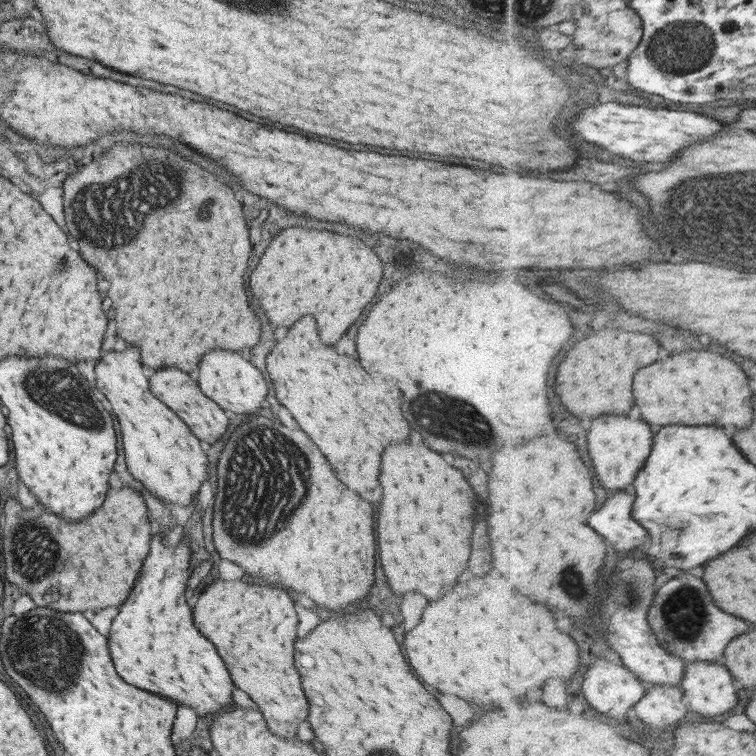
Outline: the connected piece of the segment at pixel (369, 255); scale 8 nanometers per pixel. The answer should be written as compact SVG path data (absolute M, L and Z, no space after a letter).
M292 226L282 230L266 248L260 264L254 268L250 276L250 290L252 296L258 300L258 304L262 306L262 310L268 314L270 324L290 328L302 316L310 314L318 322L322 342L330 346L336 344L344 336L344 332L364 314L366 306L374 302L380 280L382 280L382 262L372 252L372 248L368 248L360 240L328 232L310 236L306 228Z

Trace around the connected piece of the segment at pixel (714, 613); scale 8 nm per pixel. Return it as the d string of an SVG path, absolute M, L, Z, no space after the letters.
M684 572L661 586L650 609L649 621L660 642L672 654L691 662L724 661L724 654L734 638L750 630L750 624L746 620L734 614L726 614L722 608L718 608L708 584L692 572Z

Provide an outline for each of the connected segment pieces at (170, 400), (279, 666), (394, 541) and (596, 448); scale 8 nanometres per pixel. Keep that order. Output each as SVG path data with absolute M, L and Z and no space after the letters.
M176 368L160 370L152 378L149 378L149 385L152 394L158 397L158 400L167 404L170 410L173 410L182 421L188 424L190 430L196 434L196 438L212 444L212 442L218 442L226 434L230 420L226 417L225 410L220 408L213 400L210 402L210 398L206 398L200 392L198 384L188 374L176 370Z
M240 580L214 582L202 592L200 600L194 606L194 624L216 646L218 654L226 662L226 668L234 684L258 704L268 722L268 728L282 738L294 736L300 722L306 722L308 718L308 700L304 696L298 670L294 668L294 642L296 642L298 616L294 612L292 598L284 590L258 586L258 582L240 582Z
M392 444L386 448L382 456L380 484L384 488L384 500L378 510L378 558L382 562L382 570L386 572L394 592L420 592L430 600L434 594L442 594L452 580L458 580L454 574L462 574L468 564L476 496L458 468L446 464L442 456L430 448L418 444Z
M606 415L594 420L590 434L590 454L601 484L609 491L633 491L641 470L649 462L656 443L656 433L644 420L634 420L630 416Z

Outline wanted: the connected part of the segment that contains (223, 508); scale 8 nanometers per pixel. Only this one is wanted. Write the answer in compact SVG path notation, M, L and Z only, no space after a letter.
M252 416L246 424L236 427L220 454L214 502L216 550L224 560L236 562L250 576L262 578L266 584L286 586L298 594L306 594L326 610L342 610L370 592L376 580L374 508L342 486L332 466L302 430L290 430L264 416Z

